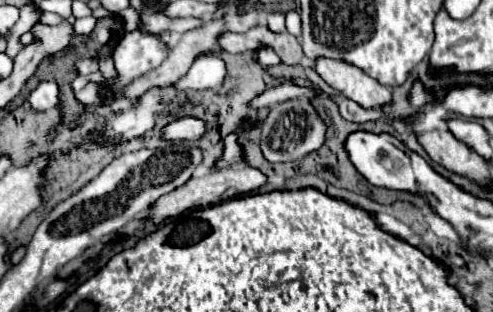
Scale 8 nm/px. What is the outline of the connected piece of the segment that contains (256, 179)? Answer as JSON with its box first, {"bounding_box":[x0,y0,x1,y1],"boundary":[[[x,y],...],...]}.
{"bounding_box":[147,164,267,224],"boundary":[[[239,164],[235,168],[227,168],[227,170],[219,170],[219,172],[205,172],[203,176],[199,178],[191,178],[187,180],[181,188],[173,190],[171,194],[165,194],[161,196],[149,210],[147,218],[155,224],[163,222],[165,218],[175,218],[179,214],[183,214],[185,210],[191,210],[191,208],[205,208],[205,206],[211,206],[211,204],[219,204],[219,202],[225,202],[229,198],[237,198],[237,196],[245,196],[257,188],[261,188],[263,184],[267,182],[267,176],[263,172],[259,172],[257,168],[251,168],[247,164]]]}

